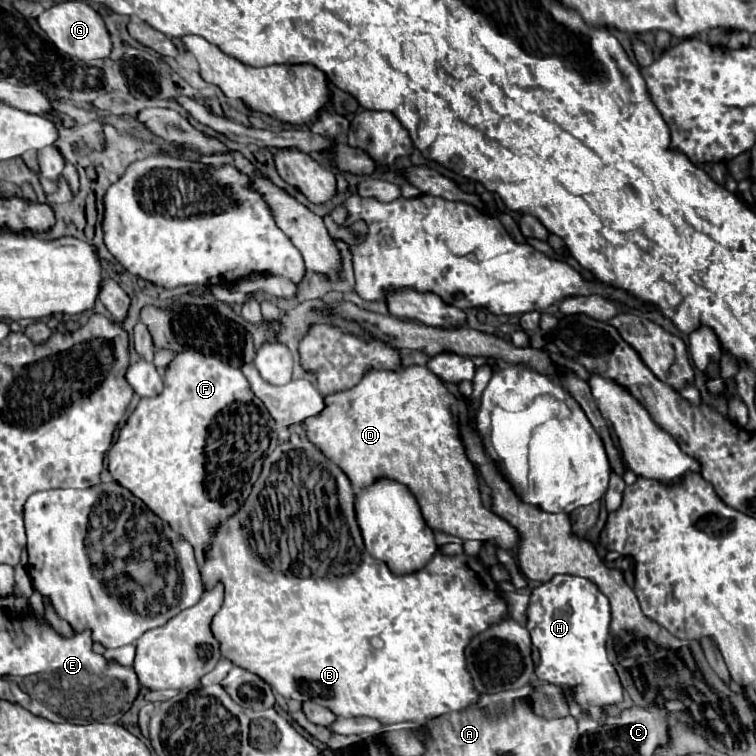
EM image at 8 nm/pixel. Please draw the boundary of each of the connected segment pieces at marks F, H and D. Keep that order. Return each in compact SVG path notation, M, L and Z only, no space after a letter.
M182 352L164 374L162 394L142 398L122 426L118 440L108 450L108 470L120 486L128 488L158 518L168 522L174 532L192 544L196 560L202 566L216 526L242 508L252 484L262 472L266 454L276 446L276 422L270 418L266 406L262 406L262 400L250 390L246 376L218 358L208 358L200 352Z
M554 576L550 582L534 588L528 606L528 632L532 644L540 650L536 676L550 684L574 686L582 708L608 706L622 702L624 688L606 654L610 634L610 602L588 578Z
M406 366L402 372L370 370L356 388L326 396L326 410L322 412L322 418L310 418L304 428L308 440L344 470L354 490L370 486L370 482L378 478L402 482L418 498L422 516L432 530L440 530L462 540L490 542L496 548L510 550L520 544L520 534L512 524L494 514L482 502L478 474L464 452L460 436L460 414L464 412L466 402L452 396L436 374L424 366Z

